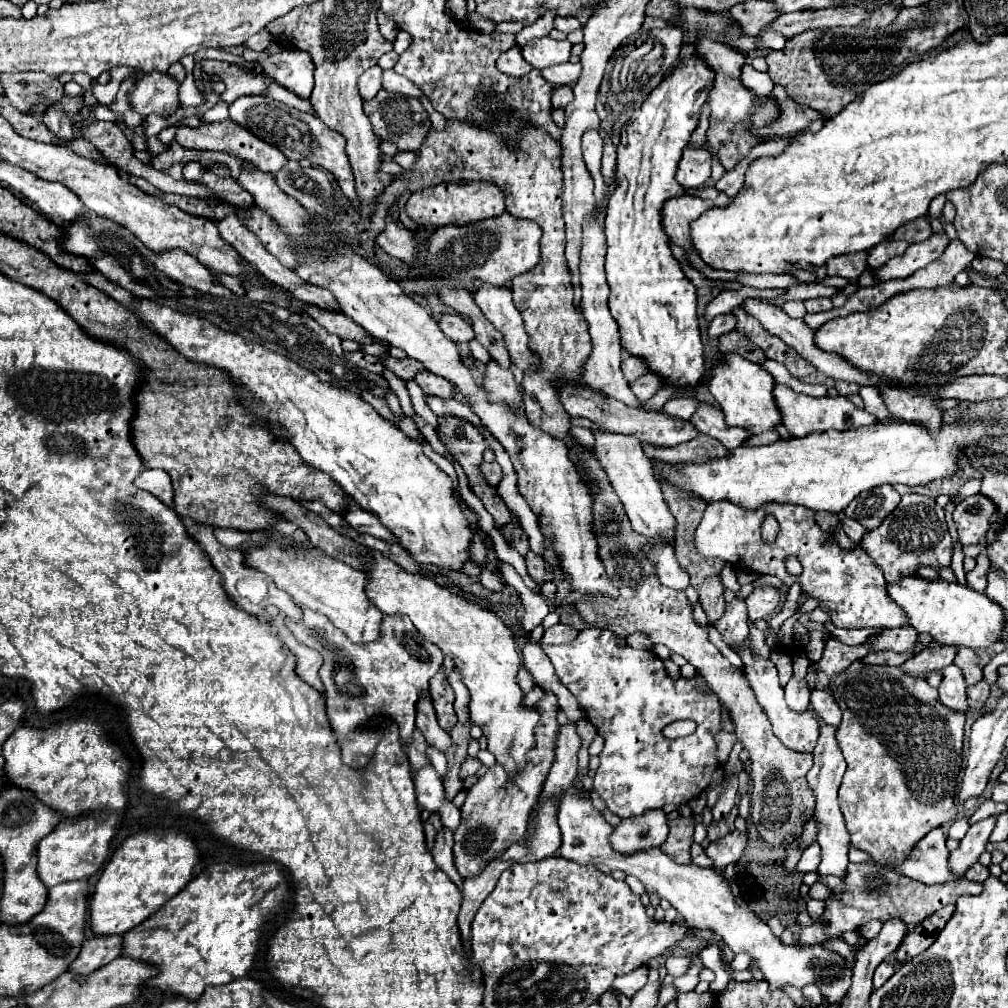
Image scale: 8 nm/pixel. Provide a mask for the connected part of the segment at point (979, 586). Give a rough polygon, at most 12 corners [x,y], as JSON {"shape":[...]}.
{"shape":[[976,558],[977,565],[966,576],[968,585],[979,592],[987,587],[990,561]]}

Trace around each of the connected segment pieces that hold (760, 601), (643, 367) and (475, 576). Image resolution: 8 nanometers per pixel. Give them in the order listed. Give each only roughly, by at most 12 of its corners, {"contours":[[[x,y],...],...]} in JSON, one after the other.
{"contours":[[[755,587],[745,599],[749,619],[767,619],[779,605],[779,589]],[[627,355],[621,371],[627,381],[647,373],[647,361]],[[465,561],[459,573],[475,583],[481,583],[481,567],[473,561]]]}

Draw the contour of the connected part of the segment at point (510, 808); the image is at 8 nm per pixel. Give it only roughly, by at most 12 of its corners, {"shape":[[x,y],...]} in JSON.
{"shape":[[557,699],[541,721],[527,769],[491,767],[467,789],[455,865],[479,875],[521,841],[553,763]]}

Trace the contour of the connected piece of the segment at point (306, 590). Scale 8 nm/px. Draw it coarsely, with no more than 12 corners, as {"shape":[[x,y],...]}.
{"shape":[[269,543],[245,565],[351,643],[381,637],[369,577],[311,543]]}

